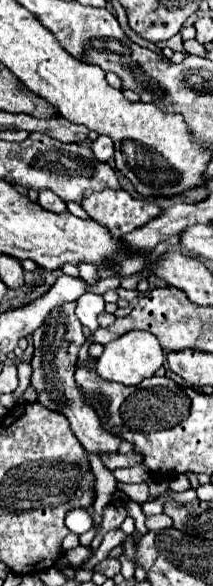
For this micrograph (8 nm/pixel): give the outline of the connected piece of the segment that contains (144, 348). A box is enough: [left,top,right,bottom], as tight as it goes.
[97,330,165,386]

